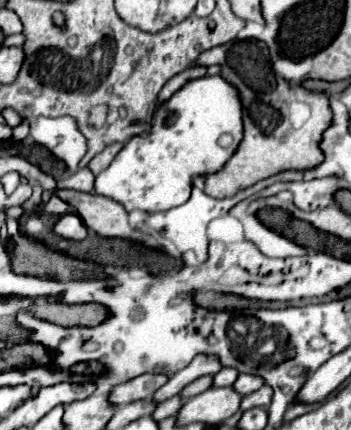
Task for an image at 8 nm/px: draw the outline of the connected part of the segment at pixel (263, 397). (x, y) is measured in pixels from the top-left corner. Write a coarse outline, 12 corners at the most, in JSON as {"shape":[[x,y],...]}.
{"shape":[[262,385],[258,391],[244,395],[242,411],[268,407],[272,387]]}

